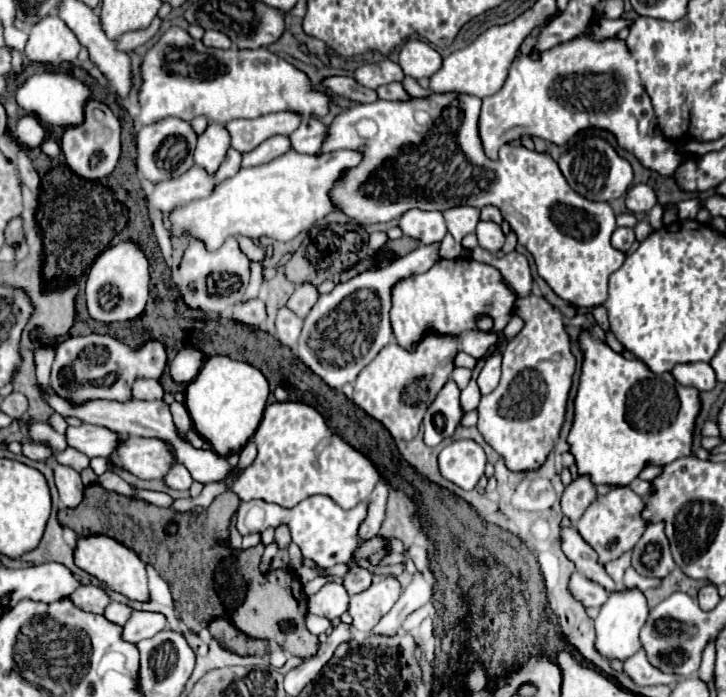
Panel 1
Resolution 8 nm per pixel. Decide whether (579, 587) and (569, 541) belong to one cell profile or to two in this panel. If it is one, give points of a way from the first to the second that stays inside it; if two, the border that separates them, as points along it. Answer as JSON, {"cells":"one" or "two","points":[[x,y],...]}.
{"cells":"two","points":[[575,570],[586,576],[587,580],[599,583],[609,592]]}

